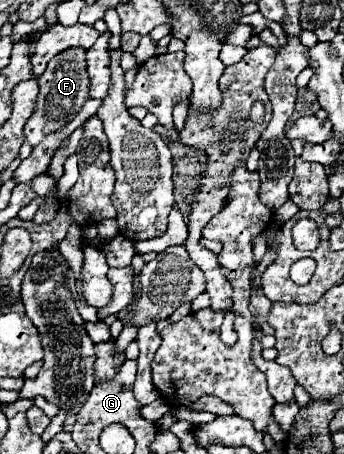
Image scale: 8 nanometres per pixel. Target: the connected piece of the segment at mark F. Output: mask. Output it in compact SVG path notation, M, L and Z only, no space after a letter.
M67 48L63 52L59 52L45 68L45 72L37 78L39 84L39 96L37 96L37 104L35 110L31 114L31 118L27 120L23 132L25 132L25 140L31 146L37 146L43 142L43 138L47 138L49 134L59 132L61 128L65 128L73 118L75 112L81 110L81 106L89 100L89 74L87 74L87 62L85 62L85 50L83 48Z

